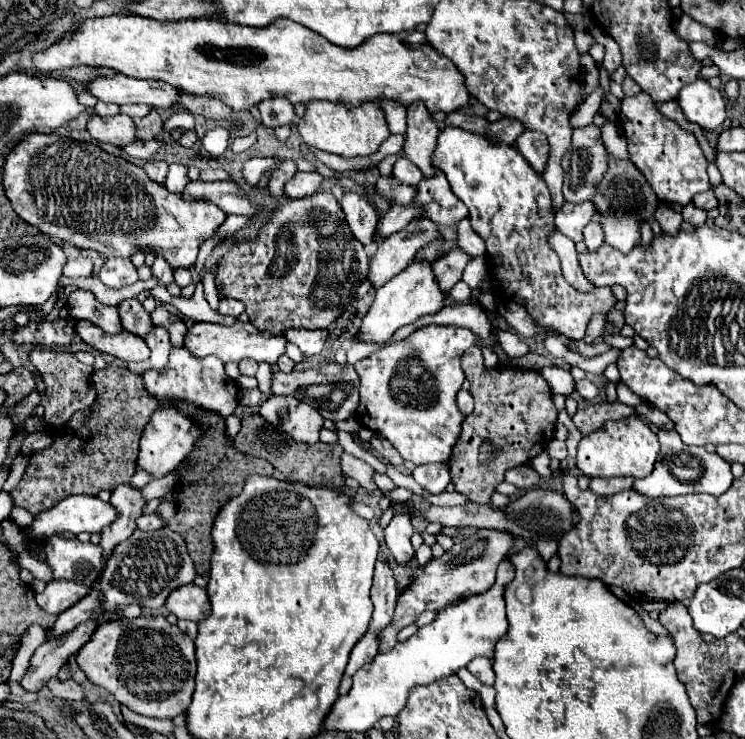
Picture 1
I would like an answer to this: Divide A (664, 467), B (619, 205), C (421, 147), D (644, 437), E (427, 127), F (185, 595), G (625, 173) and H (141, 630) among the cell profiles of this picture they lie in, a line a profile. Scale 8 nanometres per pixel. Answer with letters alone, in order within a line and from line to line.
A
B G
C E
D
F
H

